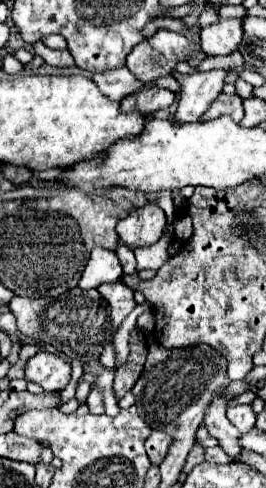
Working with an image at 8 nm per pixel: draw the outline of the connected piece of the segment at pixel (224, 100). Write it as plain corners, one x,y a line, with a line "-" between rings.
219,94
215,102
209,106
209,110
203,114
203,120
215,120
223,114
229,114
235,122
241,122
243,118
243,100
239,96

